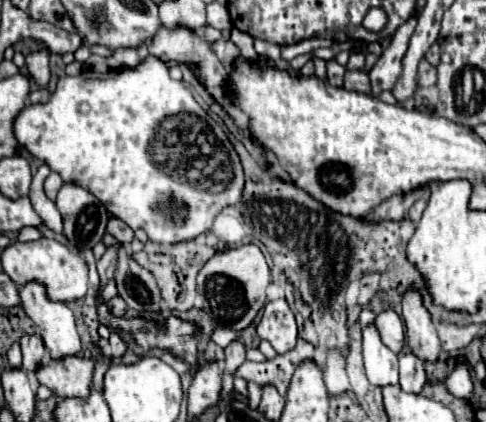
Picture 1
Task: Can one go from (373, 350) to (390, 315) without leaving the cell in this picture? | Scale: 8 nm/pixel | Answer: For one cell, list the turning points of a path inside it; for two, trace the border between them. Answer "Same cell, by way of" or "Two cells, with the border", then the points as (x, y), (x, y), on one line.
Two cells, with the border (374, 323), (382, 338), (382, 343), (394, 353), (399, 354)

